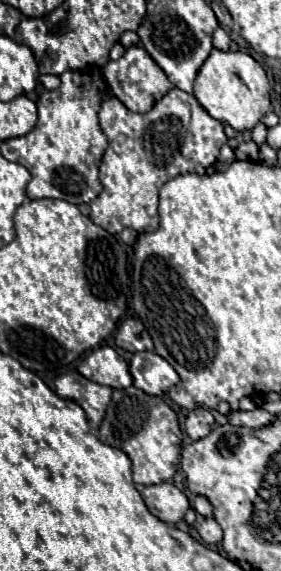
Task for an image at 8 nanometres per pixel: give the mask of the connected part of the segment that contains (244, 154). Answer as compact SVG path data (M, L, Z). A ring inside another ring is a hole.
M252 141L243 142L234 150L236 159L258 161L259 148Z

